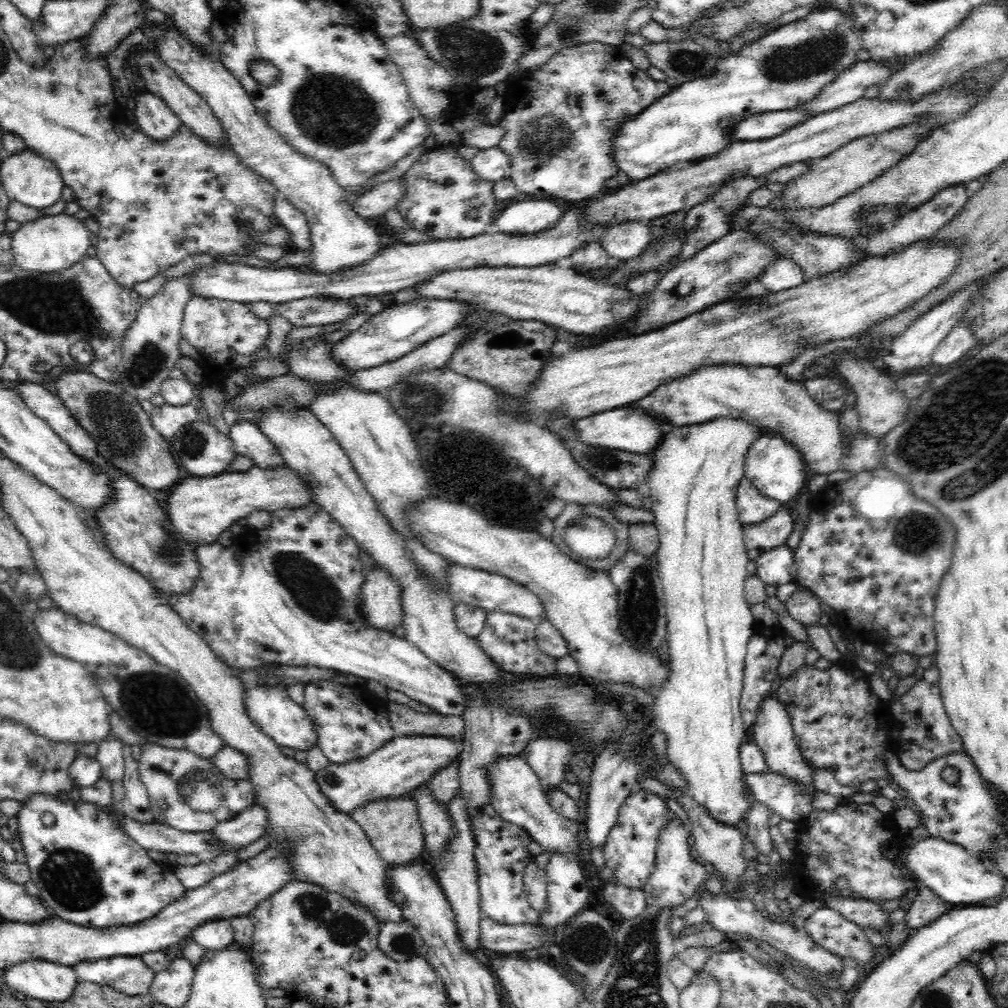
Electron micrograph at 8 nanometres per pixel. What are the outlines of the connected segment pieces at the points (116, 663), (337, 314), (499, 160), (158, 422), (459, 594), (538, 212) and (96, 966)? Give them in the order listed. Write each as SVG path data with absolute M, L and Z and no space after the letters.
M61 609L44 610L33 619L33 623L42 637L42 641L54 652L78 661L98 684L98 689L110 707L114 710L143 742L174 749L186 749L200 758L210 759L225 745L210 724L210 711L200 701L192 687L177 672L160 665L148 653L128 645L114 634L82 622L72 614Z
M300 298L270 303L272 314L286 318L293 326L318 326L344 320L348 314L356 314L352 302L331 298Z
M498 147L481 151L472 160L472 165L473 171L477 172L480 178L493 183L509 178L511 172L510 157Z
M164 402L163 405L152 405L151 409L151 423L169 444L178 429L195 420L195 409L192 406L173 407Z
M460 566L450 567L448 572L448 585L450 585L449 598L456 606L459 603L482 608L488 613L504 612L538 623L546 619L546 609L536 594L528 590L527 586L520 585L510 578L480 570Z
M548 200L518 201L505 207L493 224L506 235L536 234L553 228L564 209Z
M114 956L100 960L82 960L69 968L76 971L77 982L111 986L132 996L148 992L155 972L140 957Z

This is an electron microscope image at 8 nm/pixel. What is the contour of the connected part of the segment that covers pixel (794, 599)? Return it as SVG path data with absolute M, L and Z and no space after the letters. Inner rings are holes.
M799 586L790 596L785 605L788 613L794 620L798 620L802 625L817 625L823 623L819 618L823 613L820 600L804 586Z

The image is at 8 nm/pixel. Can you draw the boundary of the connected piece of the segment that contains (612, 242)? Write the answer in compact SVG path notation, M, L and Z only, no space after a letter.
M627 221L607 230L599 243L610 260L618 263L641 255L651 240L652 234L645 222Z

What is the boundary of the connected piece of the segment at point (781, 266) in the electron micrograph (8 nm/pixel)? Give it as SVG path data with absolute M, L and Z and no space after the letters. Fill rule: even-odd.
M778 256L764 266L757 282L767 292L777 293L793 289L805 280L805 274L792 258Z

